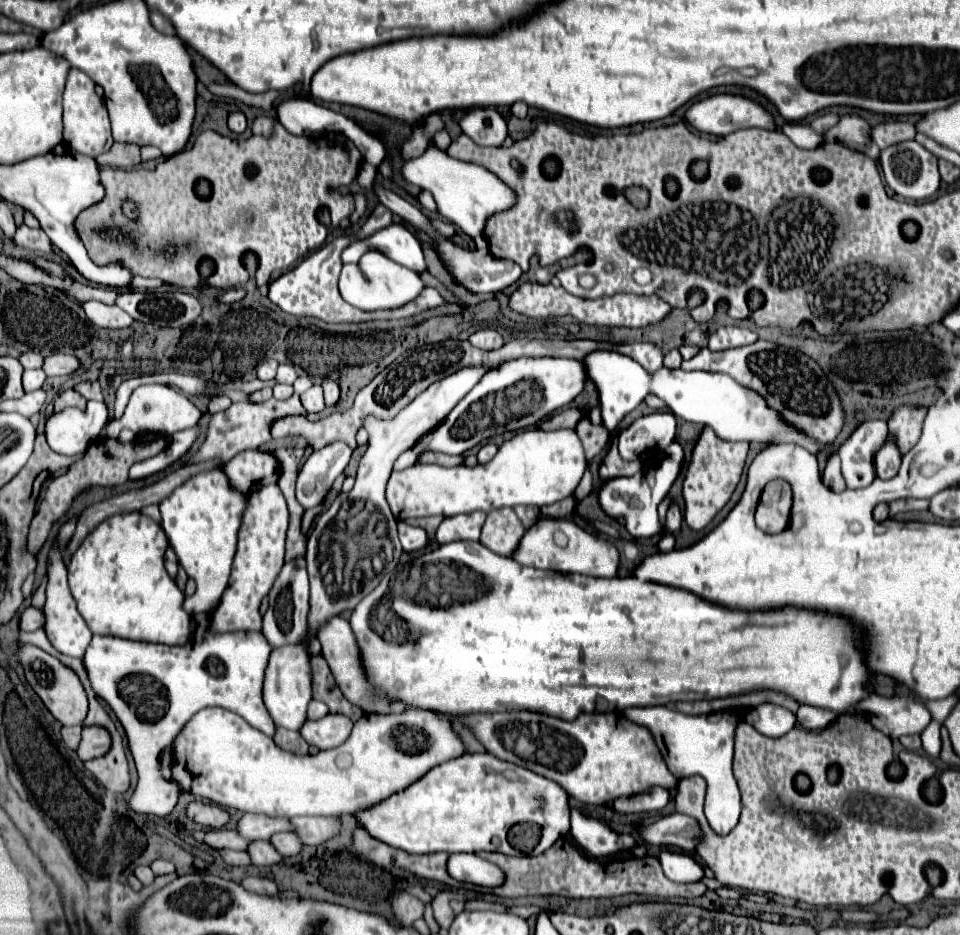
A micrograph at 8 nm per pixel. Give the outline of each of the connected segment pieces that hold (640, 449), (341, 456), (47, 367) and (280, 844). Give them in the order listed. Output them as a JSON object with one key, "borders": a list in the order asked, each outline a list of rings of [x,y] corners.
{"borders":[[[[653,412],[635,420],[619,436],[619,454],[623,460],[643,460],[651,452],[667,448],[675,440],[675,416],[671,412]]],[[[333,442],[307,458],[297,478],[297,500],[305,510],[323,502],[335,478],[343,474],[349,464],[351,454],[353,448],[347,442]]],[[[51,354],[45,358],[43,364],[43,372],[47,376],[67,376],[71,372],[75,372],[79,368],[79,360],[75,356],[67,356],[67,354]]],[[[277,832],[269,840],[281,856],[295,856],[301,850],[301,842],[291,832]]]]}

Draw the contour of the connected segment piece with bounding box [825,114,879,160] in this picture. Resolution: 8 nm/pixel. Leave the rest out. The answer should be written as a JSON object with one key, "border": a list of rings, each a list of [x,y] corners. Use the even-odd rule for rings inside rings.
{"border":[[[845,114],[825,132],[825,142],[839,142],[851,150],[863,152],[869,158],[879,158],[879,148],[871,140],[871,126],[857,114]]]}

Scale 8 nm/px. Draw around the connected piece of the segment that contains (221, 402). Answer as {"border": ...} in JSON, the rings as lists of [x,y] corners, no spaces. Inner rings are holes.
{"border":[[[219,395],[210,399],[208,404],[208,412],[210,414],[215,414],[229,408],[232,404],[230,398],[224,395]]]}

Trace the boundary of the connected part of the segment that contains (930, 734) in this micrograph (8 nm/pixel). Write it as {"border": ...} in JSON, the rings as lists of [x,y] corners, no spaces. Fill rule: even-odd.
{"border":[[[931,720],[931,724],[923,730],[921,740],[923,740],[923,748],[931,758],[939,758],[941,754],[941,736],[939,736],[939,728],[941,724],[937,720]]]}

